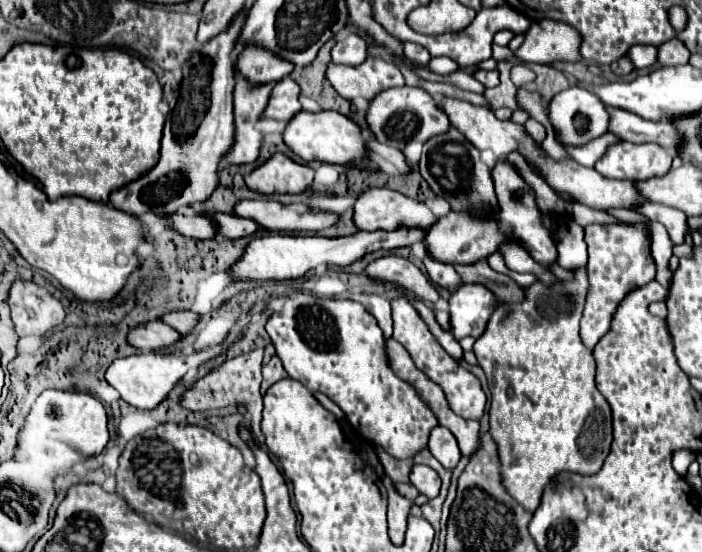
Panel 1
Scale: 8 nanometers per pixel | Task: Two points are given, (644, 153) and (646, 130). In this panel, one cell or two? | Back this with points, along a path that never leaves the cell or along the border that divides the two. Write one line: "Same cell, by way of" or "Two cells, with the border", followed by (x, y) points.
Two cells, with the border (621, 140), (628, 141), (634, 144), (655, 143), (660, 145), (660, 147), (666, 149), (672, 155), (674, 155)

